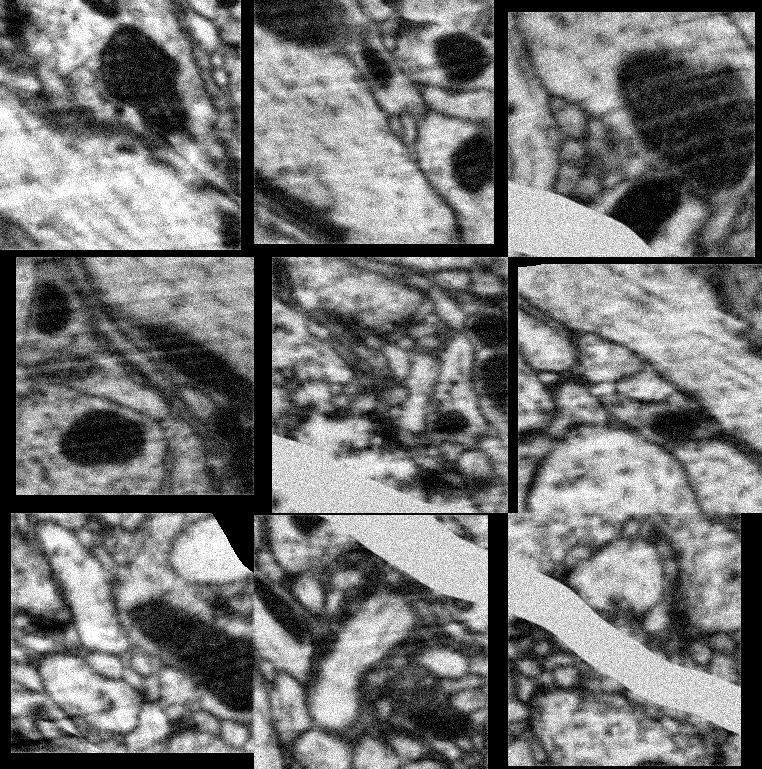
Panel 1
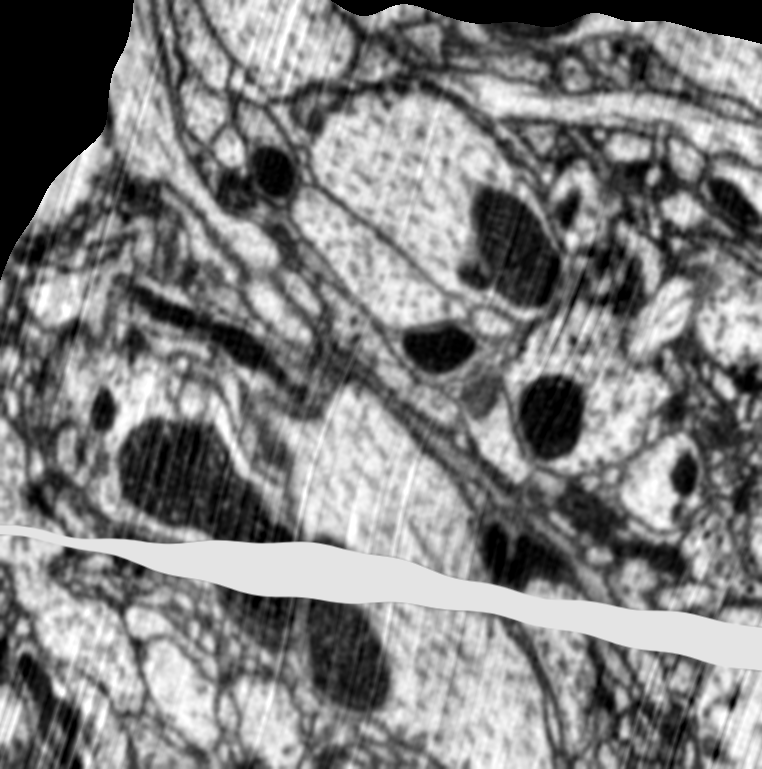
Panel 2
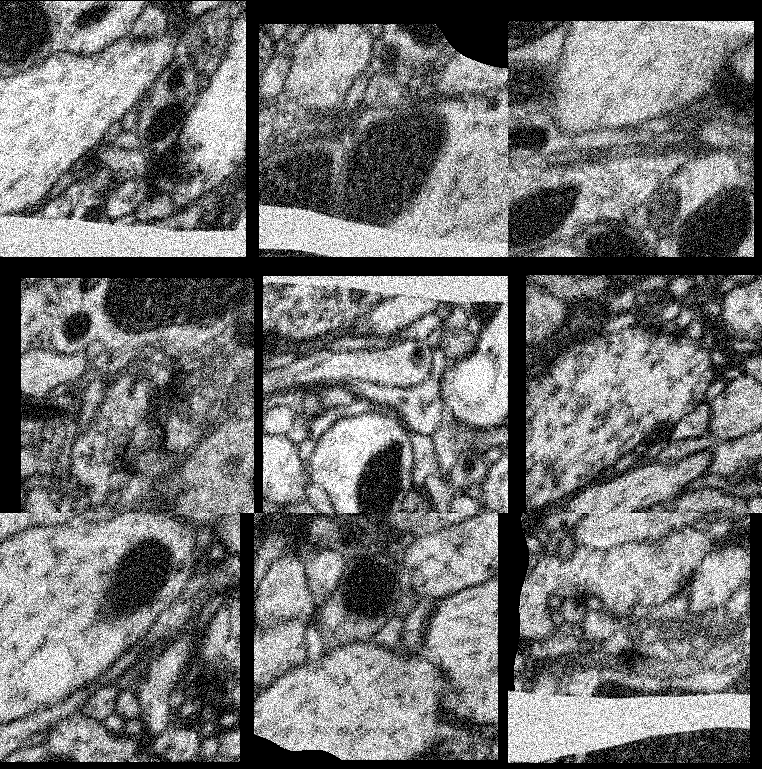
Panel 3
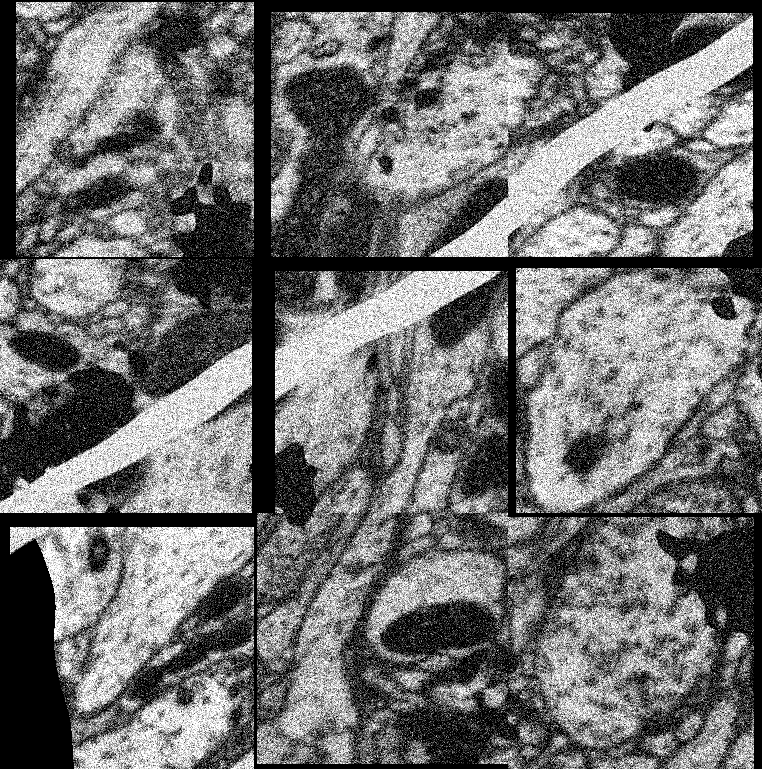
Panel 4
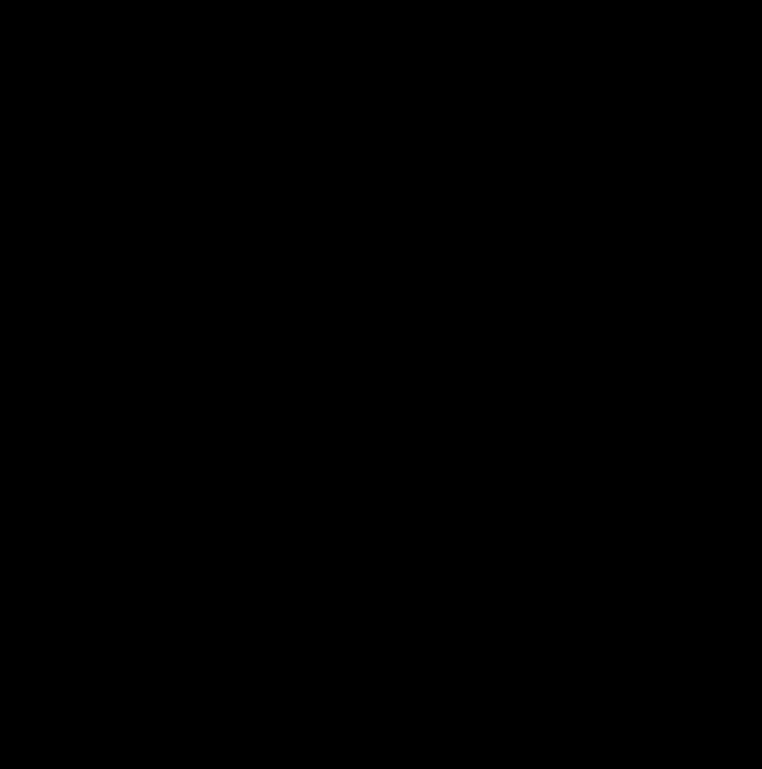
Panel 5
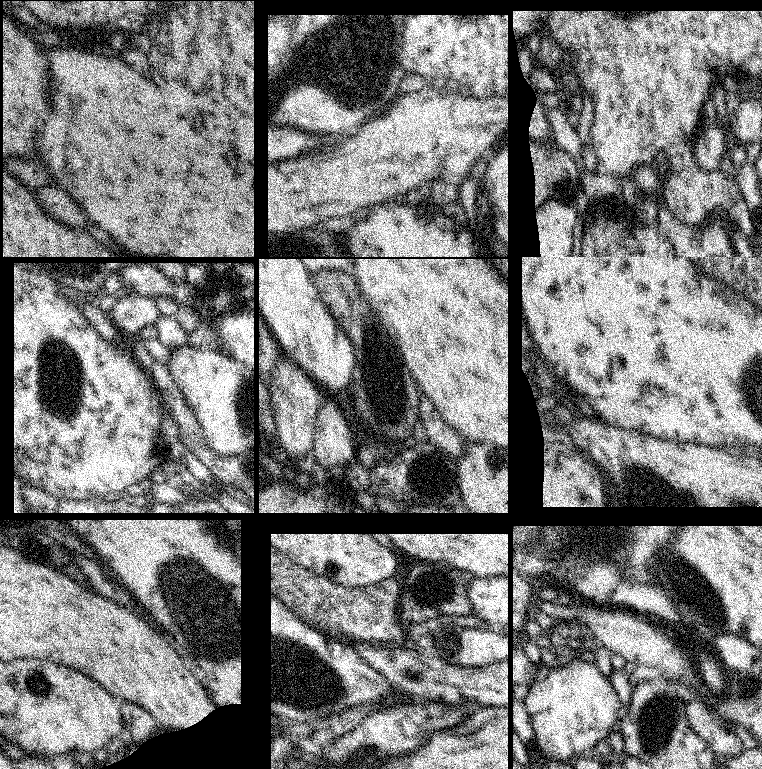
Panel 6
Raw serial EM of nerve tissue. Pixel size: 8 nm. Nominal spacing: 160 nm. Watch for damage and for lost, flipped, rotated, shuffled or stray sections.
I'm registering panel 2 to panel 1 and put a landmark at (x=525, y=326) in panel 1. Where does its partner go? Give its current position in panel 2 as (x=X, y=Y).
(x=188, y=23)

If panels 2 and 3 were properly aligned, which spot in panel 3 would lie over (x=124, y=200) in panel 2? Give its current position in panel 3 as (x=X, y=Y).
(x=31, y=493)

